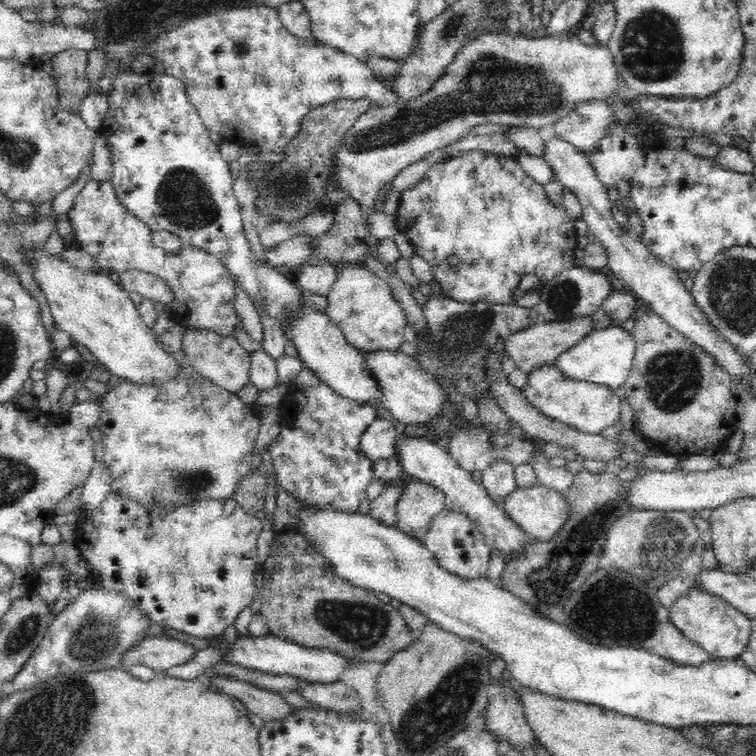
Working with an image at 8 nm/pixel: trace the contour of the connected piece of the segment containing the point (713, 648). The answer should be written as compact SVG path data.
M692 588L680 594L674 604L668 608L669 620L676 626L686 639L696 643L708 654L723 659L734 659L746 648L748 636L750 636L751 619L738 611L721 596L716 596L713 592L703 590L703 588Z

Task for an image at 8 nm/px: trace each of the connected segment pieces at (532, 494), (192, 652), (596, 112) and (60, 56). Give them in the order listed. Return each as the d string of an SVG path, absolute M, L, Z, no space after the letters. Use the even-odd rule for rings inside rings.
M541 485L519 487L504 500L502 506L516 525L520 525L522 530L525 530L527 534L532 534L532 537L539 542L548 542L556 538L564 524L572 520L572 505L568 503L568 497L564 497L564 492Z
M150 636L124 653L122 668L129 669L131 665L142 664L155 672L164 671L190 662L196 656L197 650L180 640Z
M586 100L556 120L548 132L588 155L605 136L606 126L615 119L606 101Z
M68 48L64 52L58 52L52 62L52 75L59 92L60 104L68 115L78 115L84 98L92 91L87 76L89 60L89 51Z

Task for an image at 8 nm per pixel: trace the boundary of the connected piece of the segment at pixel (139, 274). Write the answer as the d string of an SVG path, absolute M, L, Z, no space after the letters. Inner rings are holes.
M128 270L115 275L117 282L128 292L138 292L143 299L164 305L174 300L172 289L158 276L142 270Z

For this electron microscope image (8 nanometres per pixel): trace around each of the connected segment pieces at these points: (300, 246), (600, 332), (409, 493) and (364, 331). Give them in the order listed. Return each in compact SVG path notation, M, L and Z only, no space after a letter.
M297 236L293 239L265 248L265 260L272 266L303 266L312 256L310 237Z
M612 325L608 328L594 329L572 348L560 353L554 365L570 379L604 384L616 390L626 382L634 354L632 335L623 326L614 327Z
M414 479L403 490L398 502L395 526L422 542L434 516L445 509L446 499L440 490Z
M358 263L342 264L339 278L330 289L325 309L334 324L341 328L347 341L362 353L392 351L405 342L407 316L395 299L392 289L382 278Z

